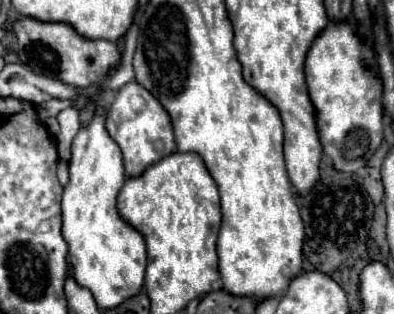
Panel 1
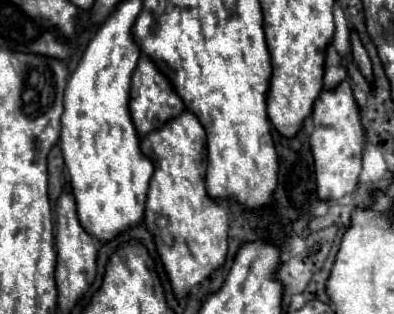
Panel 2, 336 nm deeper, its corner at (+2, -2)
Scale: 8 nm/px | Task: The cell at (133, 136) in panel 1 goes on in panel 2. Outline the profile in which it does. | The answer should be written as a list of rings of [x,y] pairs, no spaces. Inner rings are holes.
[[[145,54],[139,58],[137,68],[133,72],[133,78],[131,78],[131,102],[129,102],[129,108],[131,108],[131,118],[133,118],[133,124],[135,124],[137,132],[139,132],[139,136],[145,136],[151,130],[161,128],[167,120],[171,120],[173,116],[179,116],[185,110],[185,104],[179,98],[179,94],[175,92],[175,88],[171,86],[171,82],[157,70],[157,66]]]

